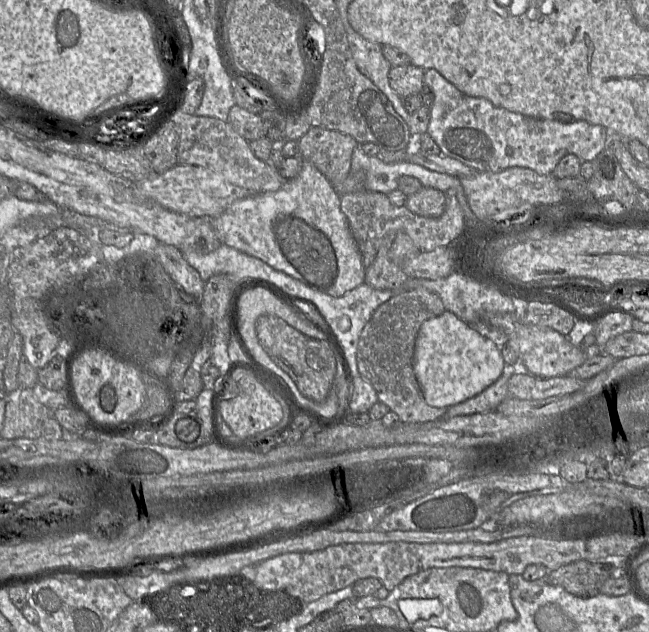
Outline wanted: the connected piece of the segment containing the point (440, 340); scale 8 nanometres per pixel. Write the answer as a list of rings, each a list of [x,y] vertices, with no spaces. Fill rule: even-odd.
[[[446,310],[420,326],[413,371],[429,406],[449,408],[476,396],[502,375],[503,368],[504,360],[497,346],[454,313]]]

